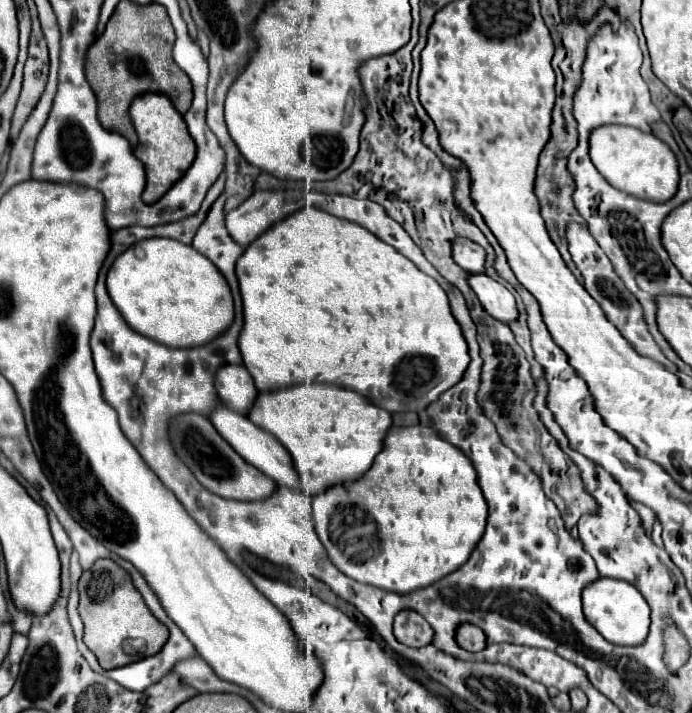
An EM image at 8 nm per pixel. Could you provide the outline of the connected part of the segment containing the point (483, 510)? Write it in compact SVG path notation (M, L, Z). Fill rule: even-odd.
M423 425L391 427L389 433L387 433L383 451L377 455L373 467L355 483L335 485L335 487L323 491L321 495L311 497L311 507L313 507L315 531L317 531L323 547L327 549L327 555L333 561L333 565L339 571L343 571L347 577L351 577L359 583L365 583L365 585L371 585L371 587L377 587L377 589L385 589L385 591L393 591L393 593L413 593L417 589L433 585L437 579L443 579L445 575L457 571L457 567L461 567L469 559L473 549L477 547L477 543L479 543L479 539L485 531L485 519L487 519L487 503L483 499L481 487L477 485L477 473L475 473L469 457L465 457L463 451L459 451L455 445L441 439L431 427L423 427Z

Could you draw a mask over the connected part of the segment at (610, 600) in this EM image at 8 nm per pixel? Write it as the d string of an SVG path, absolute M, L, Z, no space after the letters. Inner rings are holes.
M597 579L583 589L583 613L587 621L615 645L639 645L649 633L649 605L643 595L627 581L617 579Z

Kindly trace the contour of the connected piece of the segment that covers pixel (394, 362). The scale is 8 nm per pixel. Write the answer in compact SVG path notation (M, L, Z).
M305 205L301 211L275 223L269 231L265 231L265 235L257 237L237 261L237 279L239 279L239 287L241 287L243 313L245 313L245 325L243 325L241 337L239 337L239 349L243 355L243 365L251 373L255 387L259 391L277 391L277 389L301 385L301 383L329 383L329 385L353 389L361 395L365 395L375 405L385 407L389 413L399 413L399 411L419 413L429 403L433 403L433 399L439 399L439 395L443 395L445 389L457 385L469 365L467 341L461 333L459 323L455 321L455 317L449 309L449 301L447 301L443 287L433 277L419 271L413 261L409 261L405 255L401 255L391 245L377 239L367 229L353 225L351 221L343 221L343 219L329 215L321 209L315 209L311 205Z

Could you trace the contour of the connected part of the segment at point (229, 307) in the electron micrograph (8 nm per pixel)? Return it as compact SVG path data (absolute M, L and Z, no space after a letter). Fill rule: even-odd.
M145 239L131 245L121 253L107 273L107 291L115 307L121 311L123 319L133 327L133 331L163 343L167 347L199 347L223 335L233 323L233 297L225 277L191 245L183 245L173 239Z

